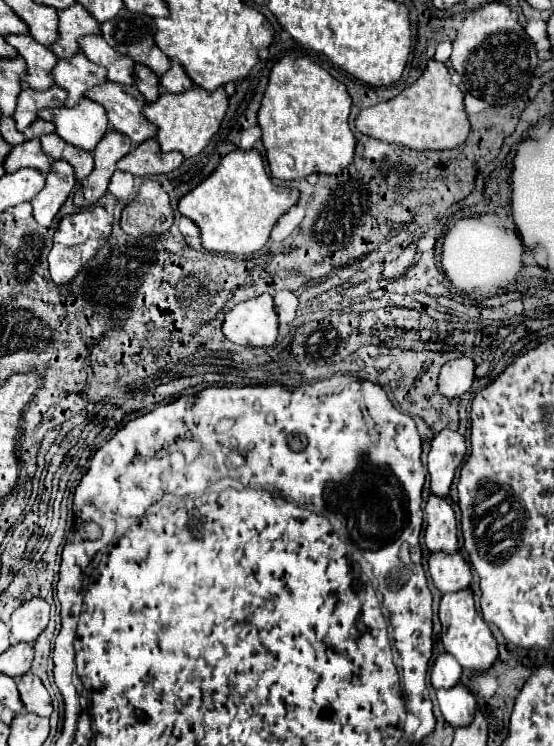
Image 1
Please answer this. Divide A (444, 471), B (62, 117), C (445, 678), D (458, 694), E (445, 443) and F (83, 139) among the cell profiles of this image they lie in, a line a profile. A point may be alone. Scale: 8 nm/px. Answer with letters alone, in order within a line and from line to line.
A E
B F
C
D

